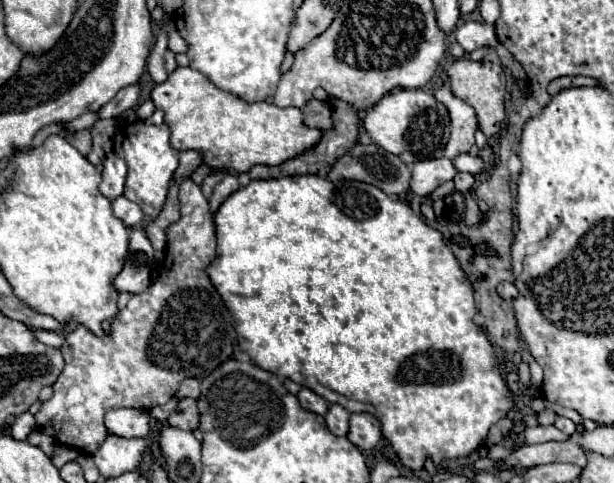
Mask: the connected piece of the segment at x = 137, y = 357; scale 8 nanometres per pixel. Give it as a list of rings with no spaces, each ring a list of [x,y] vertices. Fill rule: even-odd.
[[[186,179],[180,185],[180,215],[180,221],[176,221],[168,229],[166,265],[172,267],[166,267],[158,283],[150,285],[144,293],[132,295],[118,317],[112,323],[104,325],[106,329],[110,329],[112,325],[112,337],[96,337],[82,325],[76,325],[76,329],[66,335],[66,341],[62,345],[66,367],[60,373],[58,381],[52,385],[54,395],[46,403],[42,403],[40,411],[36,413],[38,429],[54,437],[60,445],[68,445],[78,449],[80,453],[92,455],[108,437],[108,431],[104,427],[104,413],[108,409],[134,407],[148,411],[156,405],[164,405],[170,397],[174,397],[180,381],[188,377],[204,377],[232,355],[234,321],[222,297],[214,289],[210,277],[206,275],[206,267],[210,267],[210,263],[214,263],[216,259],[214,217],[210,215],[206,197],[192,179]]]

